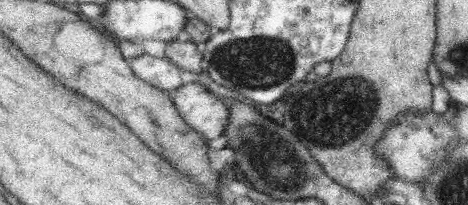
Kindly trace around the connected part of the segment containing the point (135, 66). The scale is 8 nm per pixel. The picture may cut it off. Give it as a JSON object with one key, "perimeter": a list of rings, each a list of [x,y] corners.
{"perimeter":[[[144,53],[133,57],[129,66],[138,79],[156,89],[172,93],[182,85],[181,70],[165,57],[158,58]]]}

